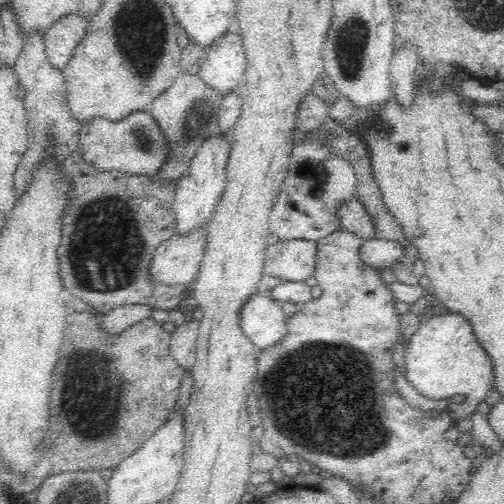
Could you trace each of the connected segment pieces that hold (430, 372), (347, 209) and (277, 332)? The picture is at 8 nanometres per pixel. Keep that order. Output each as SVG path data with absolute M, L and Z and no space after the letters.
M460 314L424 316L416 332L404 350L404 376L424 397L432 400L449 401L468 394L482 398L488 384L492 382L492 362L480 347L472 325Z
M355 198L342 202L337 208L342 229L366 239L374 239L375 226L364 206Z
M254 293L242 307L239 325L246 338L261 352L280 344L287 335L287 316L268 294Z

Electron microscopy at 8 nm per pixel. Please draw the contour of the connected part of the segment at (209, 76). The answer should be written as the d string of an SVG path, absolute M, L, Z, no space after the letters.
M236 29L228 31L208 50L199 77L220 96L232 91L242 90L240 76L246 68L246 52L242 38Z

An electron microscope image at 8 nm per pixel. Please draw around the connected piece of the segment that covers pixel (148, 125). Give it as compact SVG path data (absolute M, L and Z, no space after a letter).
M136 111L121 121L95 118L81 125L79 151L83 159L90 161L98 170L116 170L128 174L154 174L168 156L166 139L156 121L148 112Z

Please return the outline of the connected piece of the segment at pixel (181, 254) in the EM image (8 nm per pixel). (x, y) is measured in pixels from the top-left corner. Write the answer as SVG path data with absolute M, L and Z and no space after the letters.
M198 228L188 236L173 235L162 242L150 262L149 274L157 286L190 288L200 271L207 242L207 228Z

